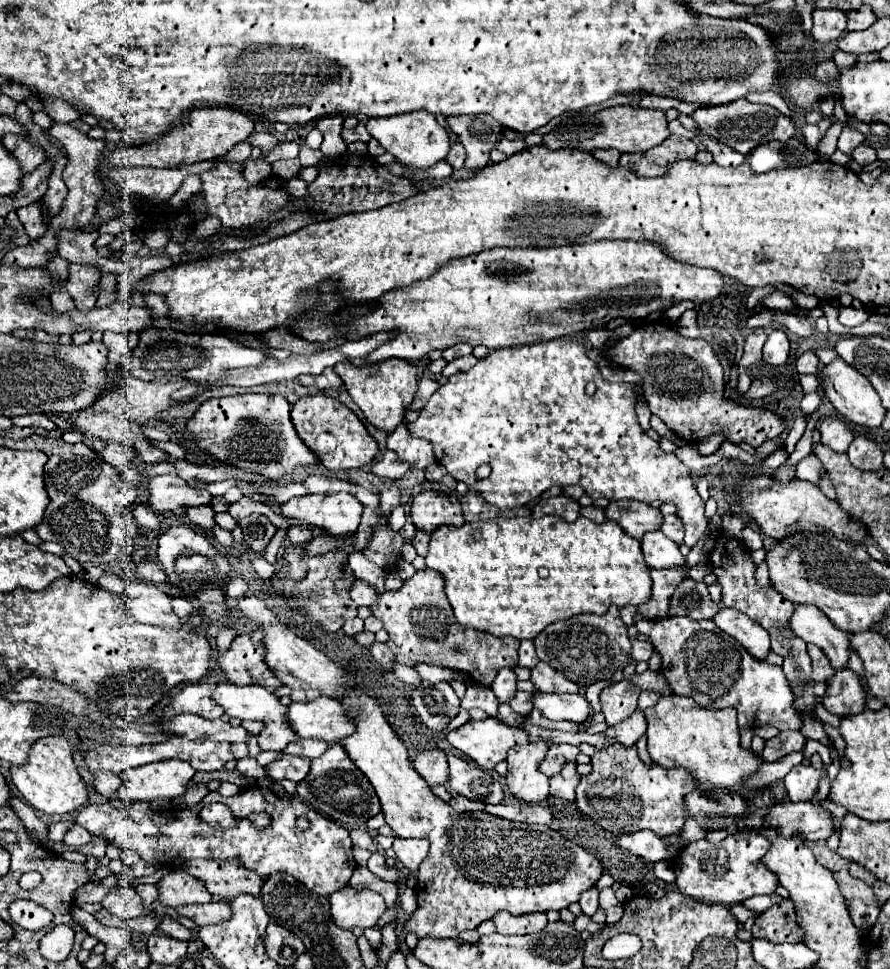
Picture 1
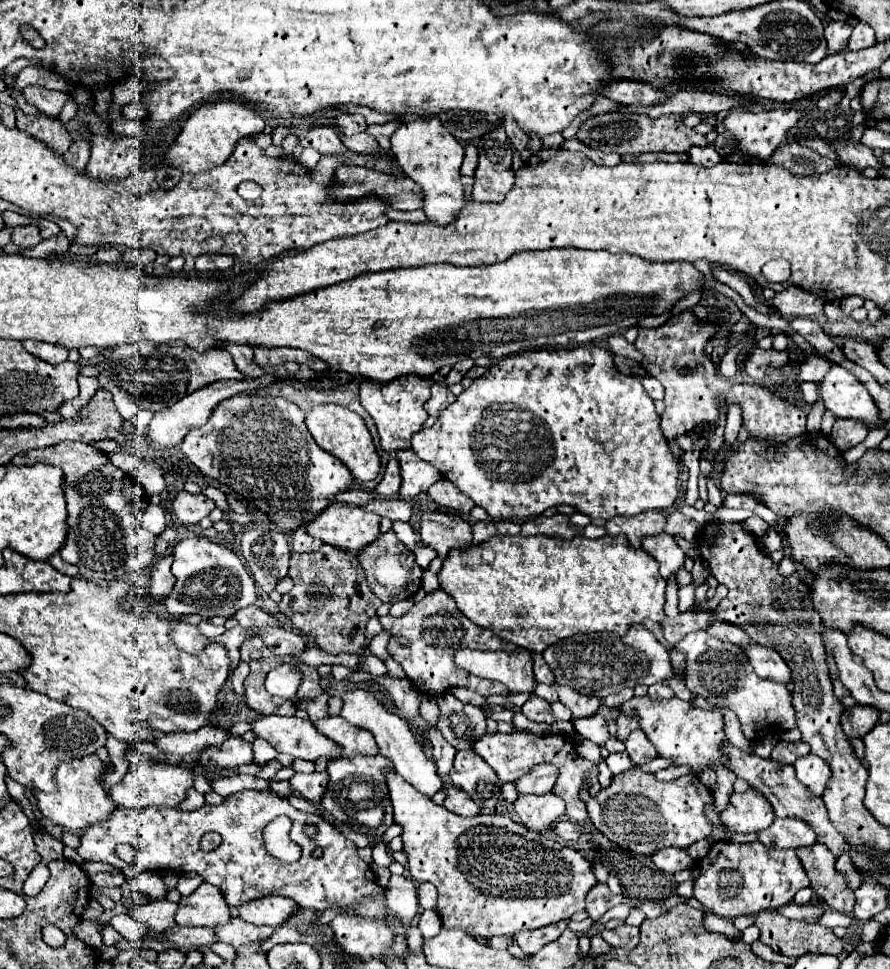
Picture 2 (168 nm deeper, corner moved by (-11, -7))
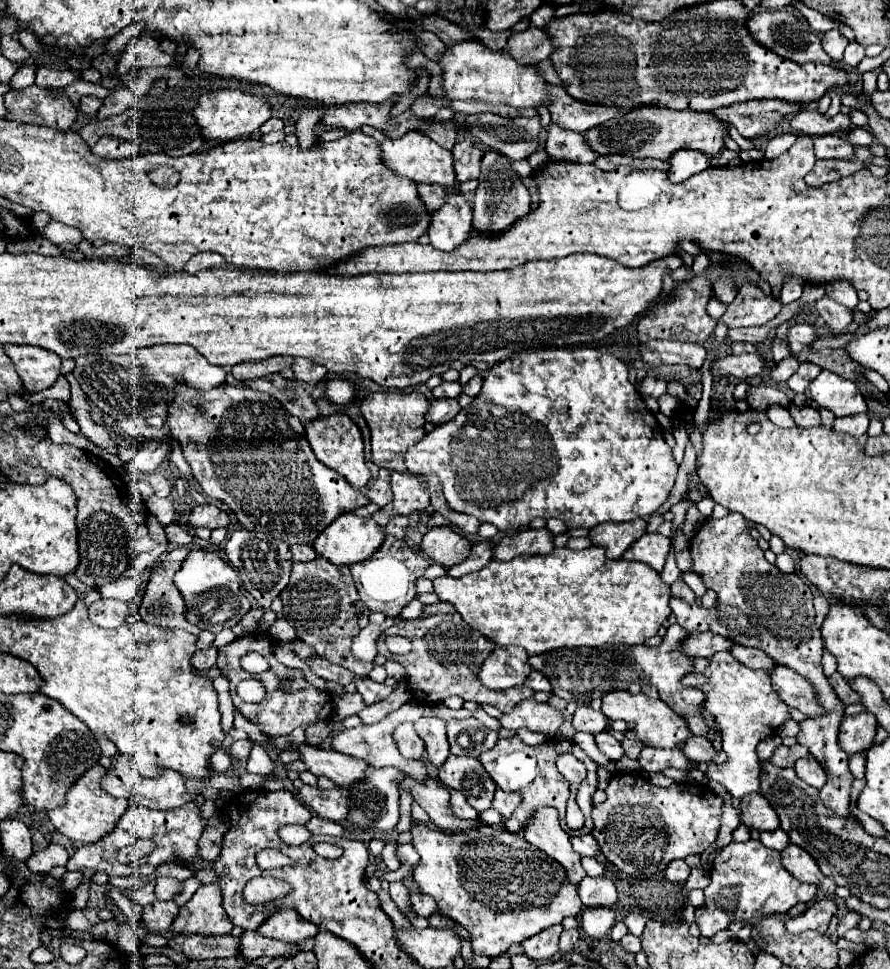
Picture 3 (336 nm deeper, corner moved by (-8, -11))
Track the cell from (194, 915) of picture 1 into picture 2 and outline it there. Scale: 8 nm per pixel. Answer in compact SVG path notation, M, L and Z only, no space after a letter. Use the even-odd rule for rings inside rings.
M235 917L235 919L229 919L229 923L225 923L225 925L217 925L213 931L215 931L219 941L229 943L233 947L239 947L241 943L251 943L257 939L269 939L273 933L273 927L245 923L243 919Z

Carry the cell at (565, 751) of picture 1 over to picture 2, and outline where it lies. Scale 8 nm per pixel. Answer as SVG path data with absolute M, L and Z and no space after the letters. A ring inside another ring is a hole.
M541 763L531 769L531 773L517 779L517 793L549 793L559 777L559 769L551 763Z

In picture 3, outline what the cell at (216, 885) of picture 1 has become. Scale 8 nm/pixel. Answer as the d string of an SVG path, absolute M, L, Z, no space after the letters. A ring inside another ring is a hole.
M276 911L274 915L270 915L266 919L266 923L258 929L258 933L262 933L264 937L270 939L278 939L284 943L298 943L302 939L310 939L318 935L318 925L302 919L298 913L294 911Z

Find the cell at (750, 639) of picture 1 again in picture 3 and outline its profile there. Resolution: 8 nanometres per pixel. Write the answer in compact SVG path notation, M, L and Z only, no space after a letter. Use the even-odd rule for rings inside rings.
M778 665L772 669L770 677L774 691L788 707L798 709L806 717L820 717L824 713L824 707L820 707L818 693L812 683L796 671L790 671L790 667Z

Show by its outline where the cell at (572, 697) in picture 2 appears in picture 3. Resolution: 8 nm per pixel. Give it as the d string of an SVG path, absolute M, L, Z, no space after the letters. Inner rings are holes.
M578 705L572 725L576 731L598 735L598 733L608 731L612 721L606 715L602 715L602 711L594 711L590 705Z

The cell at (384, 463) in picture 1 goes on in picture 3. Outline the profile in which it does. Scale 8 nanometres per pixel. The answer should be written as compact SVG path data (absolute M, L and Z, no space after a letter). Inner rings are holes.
M380 471L380 475L378 475L378 479L372 483L372 487L366 491L366 497L370 499L370 501L374 501L376 505L380 505L380 507L384 507L384 505L388 505L390 503L390 477L386 475L388 471Z

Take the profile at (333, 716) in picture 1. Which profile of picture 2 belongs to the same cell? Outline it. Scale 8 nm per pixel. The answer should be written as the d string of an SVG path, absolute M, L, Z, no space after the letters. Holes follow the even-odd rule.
M327 715L319 721L313 723L317 731L321 731L325 737L335 741L341 747L341 755L375 755L377 753L377 743L373 735L365 729L353 727L339 715Z

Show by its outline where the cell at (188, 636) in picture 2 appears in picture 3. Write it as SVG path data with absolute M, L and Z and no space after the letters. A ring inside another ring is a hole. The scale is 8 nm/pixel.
M210 647L206 651L196 651L196 655L192 655L192 665L198 671L208 671L216 665L216 659L218 659L218 649Z

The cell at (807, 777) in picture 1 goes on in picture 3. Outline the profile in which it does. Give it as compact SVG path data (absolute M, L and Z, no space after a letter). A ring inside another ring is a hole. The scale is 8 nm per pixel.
M806 755L804 759L800 759L796 765L796 775L806 781L808 785L816 787L816 789L822 789L824 783L826 783L826 773L824 773L824 767L814 759L814 755Z

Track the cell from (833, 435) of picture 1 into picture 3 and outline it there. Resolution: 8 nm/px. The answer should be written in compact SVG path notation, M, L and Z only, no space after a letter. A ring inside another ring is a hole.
M858 413L858 415L850 415L850 417L840 417L836 419L834 423L834 429L836 431L842 431L842 433L848 433L852 437L862 437L866 431L868 431L868 415L866 413Z

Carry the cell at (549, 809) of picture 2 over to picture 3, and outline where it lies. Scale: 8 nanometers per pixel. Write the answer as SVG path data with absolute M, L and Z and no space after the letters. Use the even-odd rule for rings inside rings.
M550 807L536 811L522 835L530 845L544 851L550 859L558 861L572 885L578 885L586 877L586 871L580 865L580 855L570 847L570 837L566 831L562 831L558 815L554 815Z

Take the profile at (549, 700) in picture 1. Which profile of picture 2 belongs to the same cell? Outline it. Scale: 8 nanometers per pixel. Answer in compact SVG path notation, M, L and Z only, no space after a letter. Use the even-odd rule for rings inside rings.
M595 713L595 715L591 715L591 717L575 719L575 721L573 721L573 727L575 727L575 731L577 731L583 739L591 739L591 741L595 741L597 745L603 745L603 743L609 739L609 735L607 735L607 721L605 721L599 713Z

